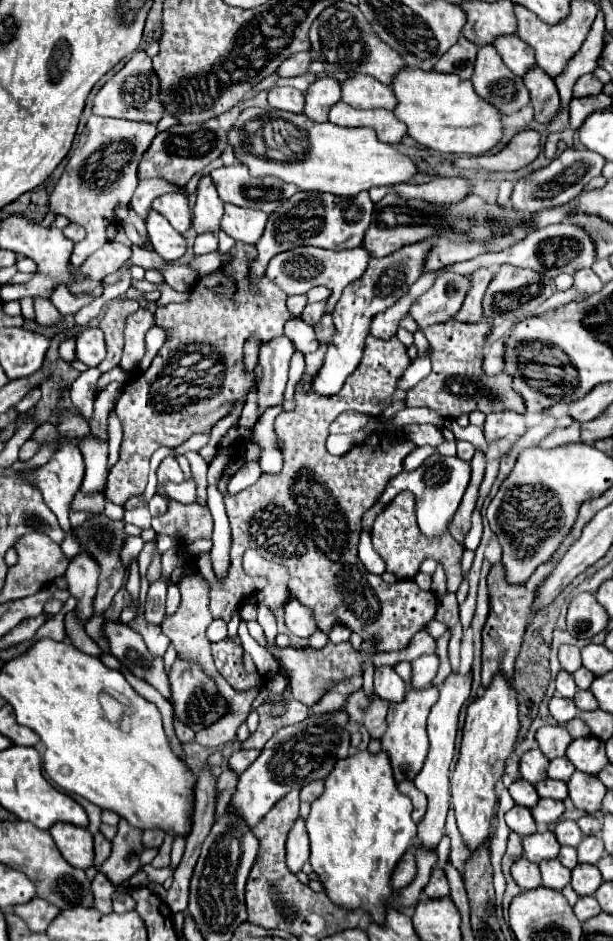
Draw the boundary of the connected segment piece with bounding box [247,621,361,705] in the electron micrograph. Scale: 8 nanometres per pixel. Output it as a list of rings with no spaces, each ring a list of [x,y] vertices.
[[[247,621],[247,627],[249,627],[249,633],[251,637],[261,645],[265,647],[275,659],[279,657],[281,659],[281,667],[289,671],[289,679],[291,679],[291,693],[295,699],[299,699],[301,703],[305,705],[315,705],[321,697],[323,697],[323,691],[343,679],[343,677],[351,677],[351,675],[357,675],[361,671],[361,663],[359,663],[359,657],[357,653],[353,651],[351,643],[341,643],[341,645],[333,645],[333,643],[327,643],[325,649],[321,651],[315,651],[311,647],[305,647],[305,649],[281,649],[277,647],[275,643],[269,643],[265,633],[263,633],[263,627],[257,623],[257,621]]]

